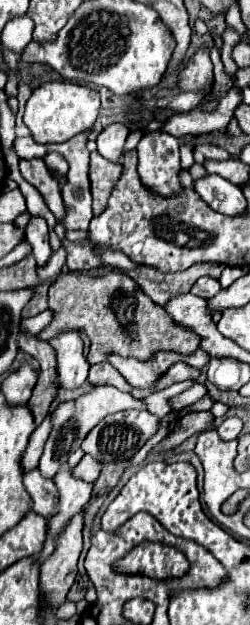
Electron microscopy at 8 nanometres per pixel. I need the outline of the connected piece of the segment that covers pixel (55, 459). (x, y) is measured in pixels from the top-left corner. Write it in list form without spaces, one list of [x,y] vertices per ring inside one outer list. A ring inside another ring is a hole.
[[[103,384],[103,386],[91,386],[87,394],[81,394],[77,400],[69,400],[69,402],[61,402],[53,414],[51,414],[51,424],[53,430],[49,434],[49,440],[45,442],[45,452],[41,456],[39,462],[39,472],[43,476],[53,478],[59,470],[59,466],[81,446],[81,442],[85,440],[85,436],[109,414],[115,414],[119,410],[127,410],[129,408],[129,394],[121,392],[115,386]]]

